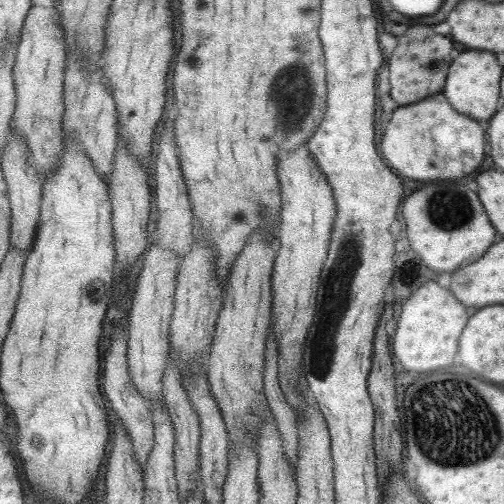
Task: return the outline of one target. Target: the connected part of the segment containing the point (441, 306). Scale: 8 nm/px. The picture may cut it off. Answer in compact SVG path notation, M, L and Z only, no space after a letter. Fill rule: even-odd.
M427 282L419 286L403 304L401 316L391 342L391 352L405 370L427 372L435 368L445 368L453 362L457 352L457 338L467 322L463 304L459 304L449 290L439 288L441 284Z

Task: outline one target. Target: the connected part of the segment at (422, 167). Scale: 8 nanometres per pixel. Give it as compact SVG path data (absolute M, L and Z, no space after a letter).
M443 94L427 96L407 106L397 106L381 139L381 154L397 174L411 180L463 178L483 160L486 134L477 120L457 113Z

